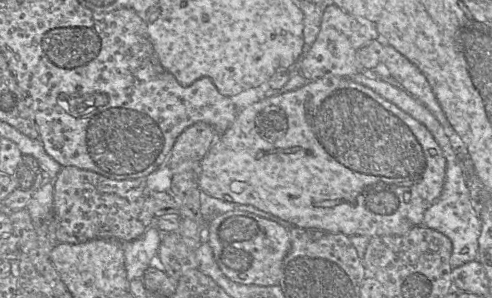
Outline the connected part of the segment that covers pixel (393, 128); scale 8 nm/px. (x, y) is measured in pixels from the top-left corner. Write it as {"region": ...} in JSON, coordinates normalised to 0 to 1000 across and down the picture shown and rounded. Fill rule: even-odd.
{"region":[[[663,255],[654,258],[650,265],[628,272],[624,275],[616,292],[602,299],[598,305],[589,305],[565,322],[553,322],[553,326],[539,326],[537,332],[514,346],[512,352],[490,366],[484,372],[482,393],[474,416],[453,446],[447,450],[441,470],[435,477],[423,513],[417,520],[417,527],[407,540],[404,547],[404,631],[419,651],[427,654],[429,661],[435,661],[439,668],[451,671],[459,681],[478,681],[478,685],[498,685],[498,688],[512,688],[533,708],[545,711],[553,721],[559,721],[587,748],[591,748],[598,762],[604,765],[616,765],[616,768],[630,768],[630,772],[650,772],[650,775],[669,775],[673,782],[695,782],[707,795],[728,789],[728,792],[744,792],[750,799],[766,795],[766,792],[801,792],[801,789],[819,789],[833,775],[837,765],[852,758],[858,752],[860,728],[864,708],[892,664],[900,621],[904,611],[904,591],[907,591],[907,530],[890,487],[888,473],[876,450],[876,443],[852,406],[843,403],[839,393],[835,393],[831,383],[819,376],[815,366],[811,366],[807,356],[797,349],[795,342],[783,336],[772,319],[762,312],[758,302],[750,299],[748,292],[742,292],[734,282],[728,282],[715,265],[707,258],[681,258],[681,255]],[[549,356],[565,356],[571,359],[581,386],[581,419],[569,436],[559,436],[557,430],[557,406],[553,406],[553,396],[545,389],[545,376],[535,379],[549,362]],[[535,396],[547,396],[547,433],[535,433]]]}

